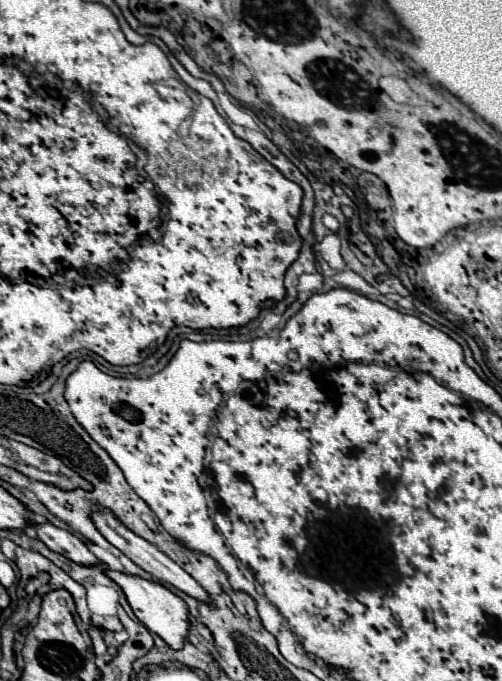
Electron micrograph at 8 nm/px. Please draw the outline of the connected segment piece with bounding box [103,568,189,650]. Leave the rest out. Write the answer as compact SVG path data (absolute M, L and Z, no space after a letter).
M105 568L103 574L107 578L111 578L123 590L131 610L151 632L159 634L171 648L175 648L175 650L183 648L183 642L185 642L187 630L189 630L189 618L187 618L185 602L175 592L171 592L167 586L163 586L159 582L153 582L153 580L147 580L147 578L141 578L135 574L125 574L125 572L109 570L109 568Z

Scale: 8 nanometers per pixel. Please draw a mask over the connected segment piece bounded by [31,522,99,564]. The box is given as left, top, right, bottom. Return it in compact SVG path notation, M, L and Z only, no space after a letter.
M33 522L31 528L35 530L37 540L41 540L47 548L67 556L73 562L79 562L79 564L97 564L99 562L87 550L87 546L81 542L81 538L77 538L75 534L61 530L57 526L53 526L51 522Z

